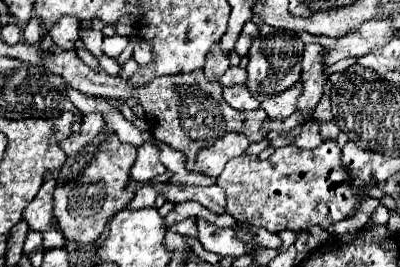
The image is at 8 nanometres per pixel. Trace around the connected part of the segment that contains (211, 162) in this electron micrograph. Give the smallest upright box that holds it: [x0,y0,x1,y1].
[192,133,250,177]

